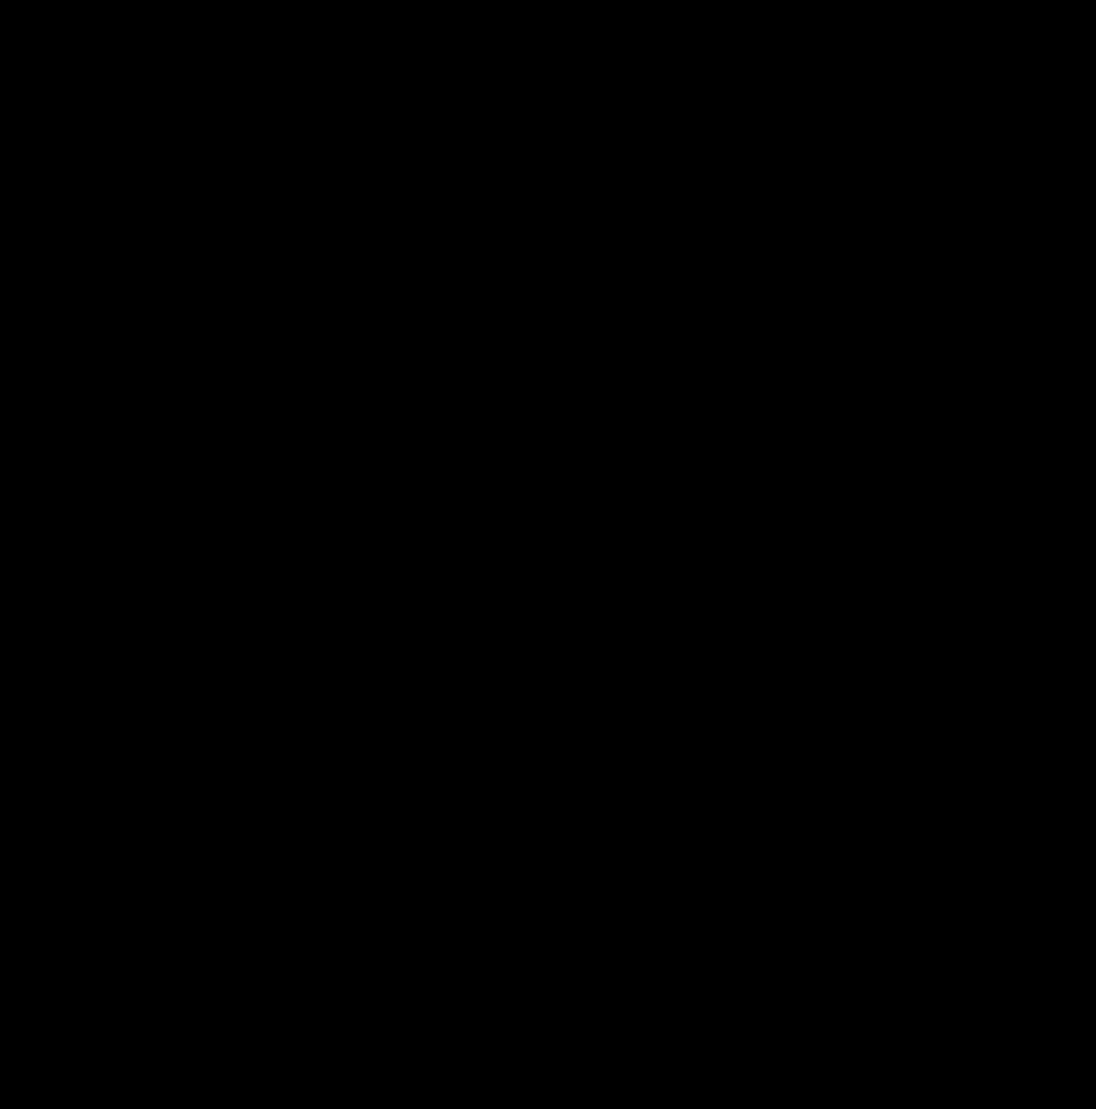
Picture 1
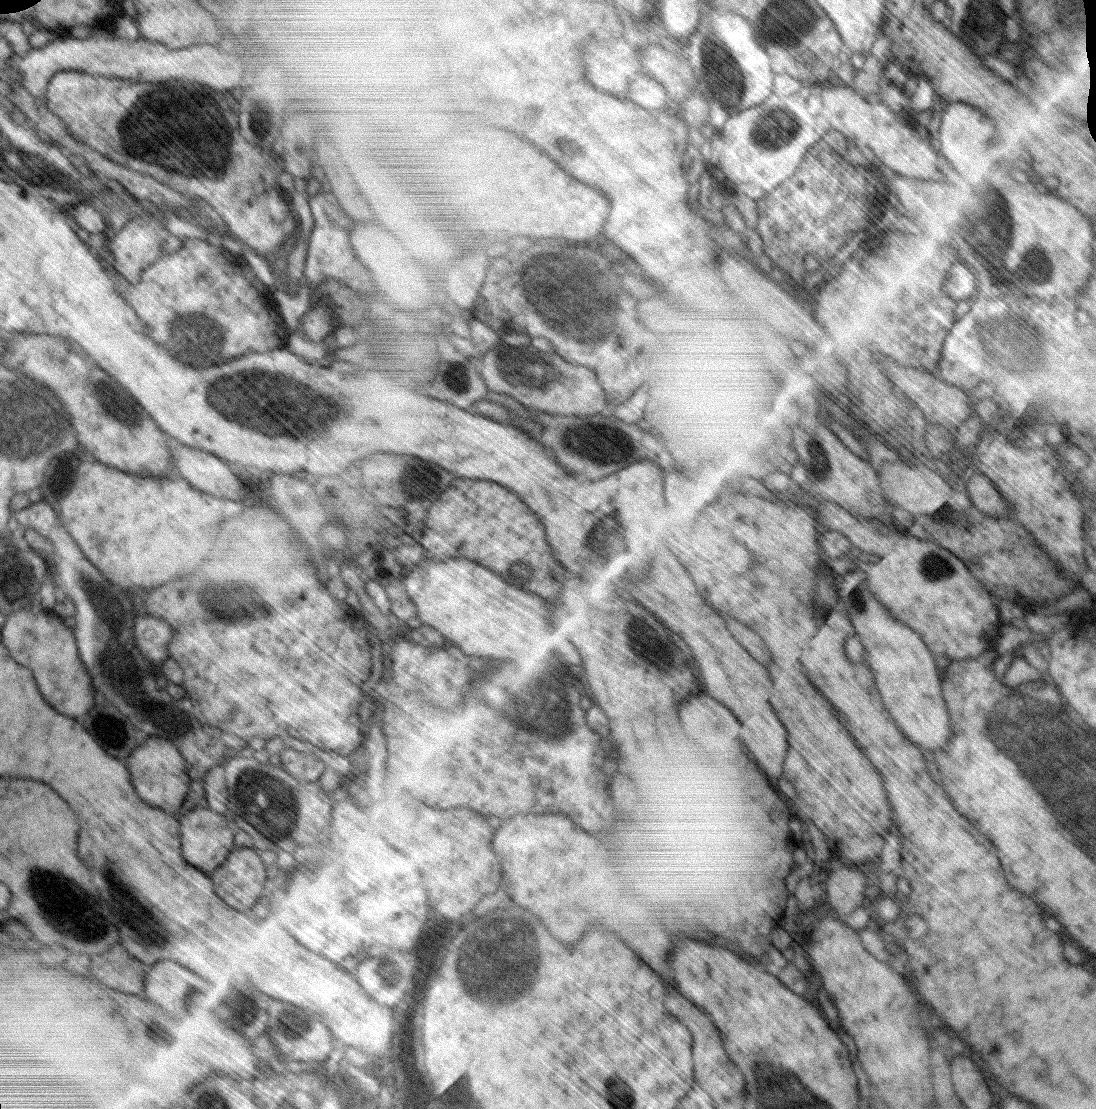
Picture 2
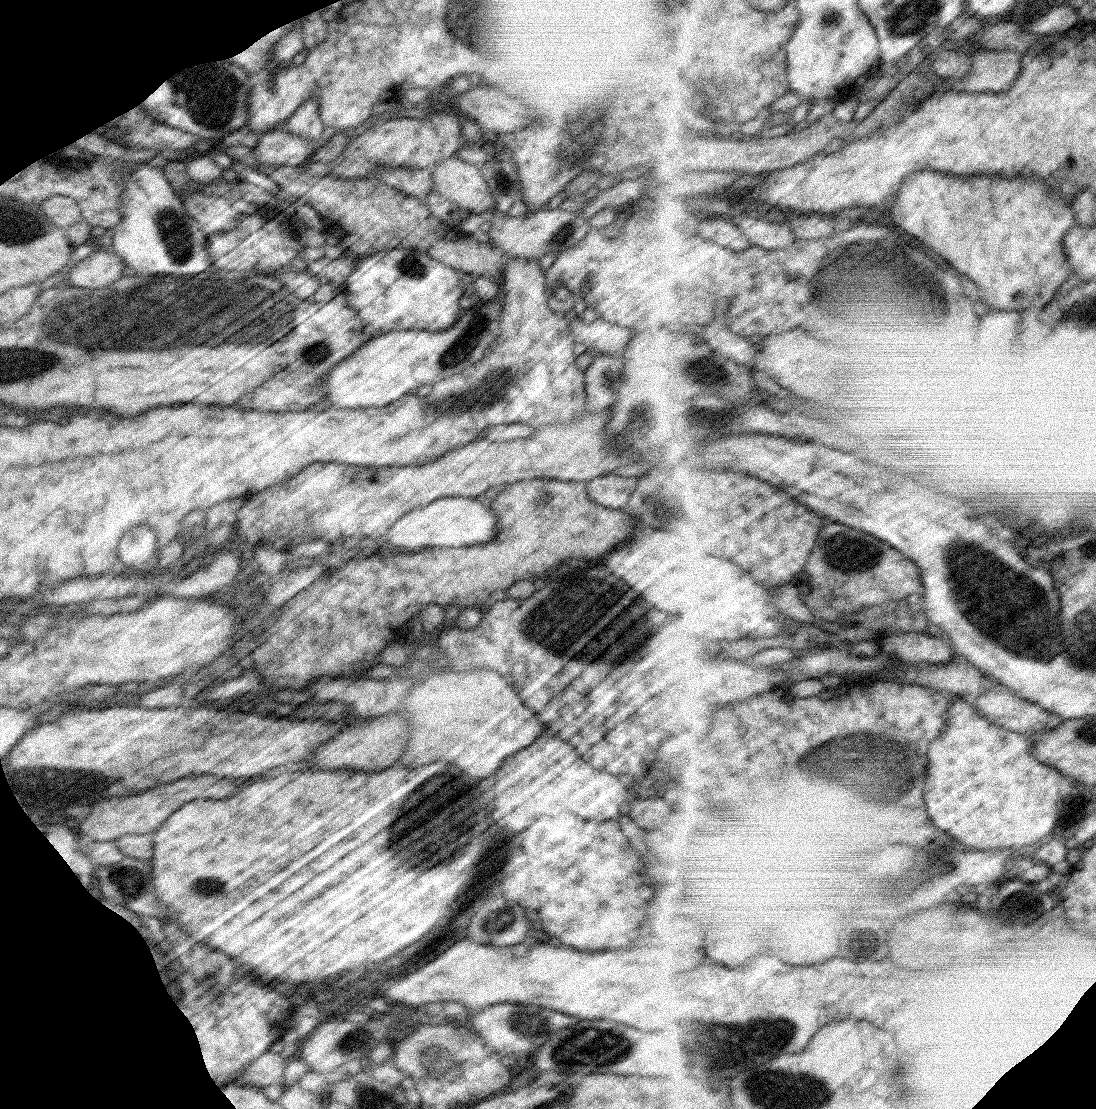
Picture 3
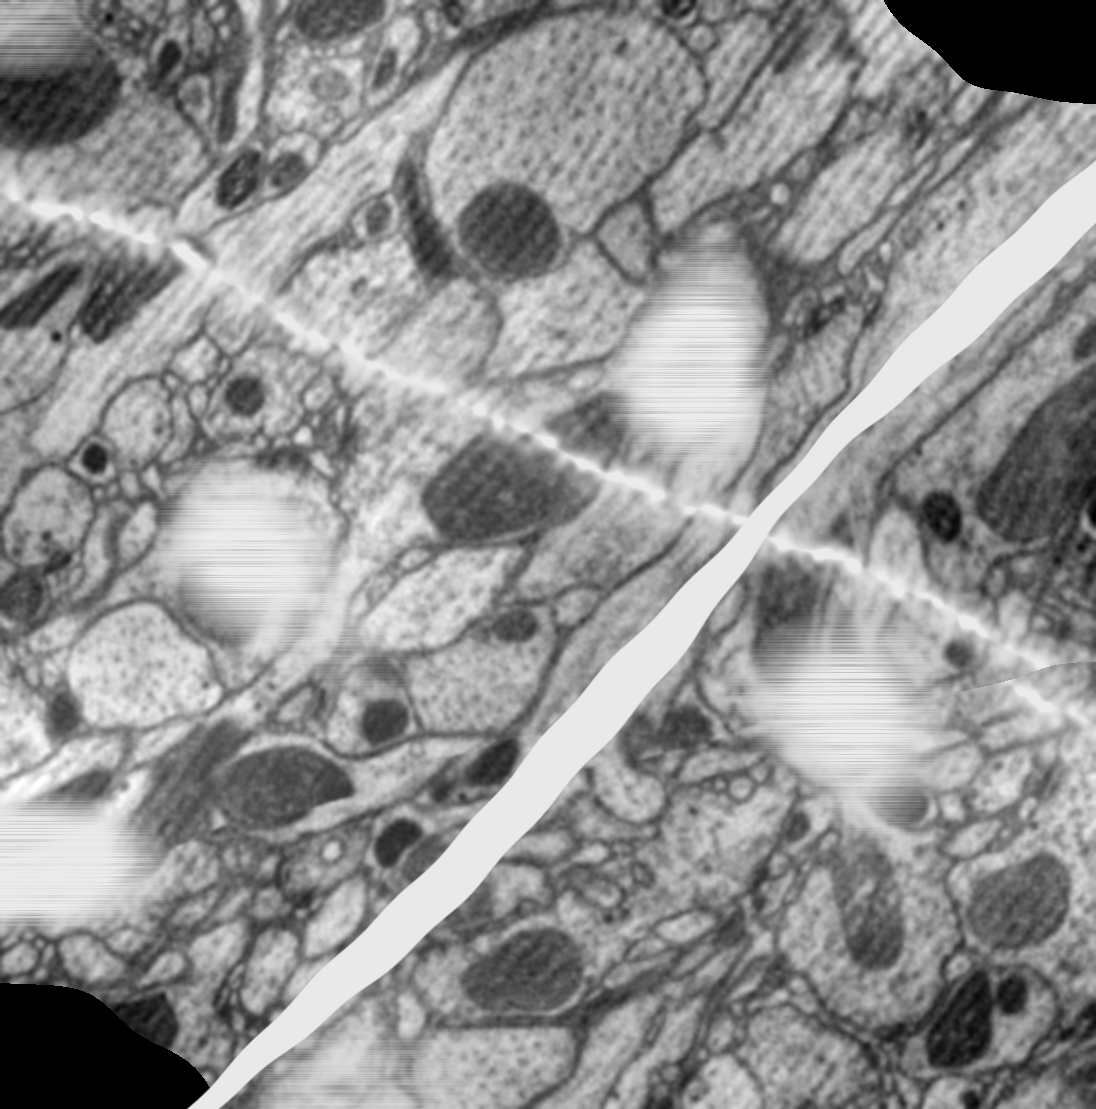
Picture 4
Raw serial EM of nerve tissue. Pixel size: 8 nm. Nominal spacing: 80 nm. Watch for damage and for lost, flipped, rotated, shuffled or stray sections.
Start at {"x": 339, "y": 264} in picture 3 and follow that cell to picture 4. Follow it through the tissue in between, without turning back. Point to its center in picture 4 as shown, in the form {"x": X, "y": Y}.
{"x": 1014, "y": 608}

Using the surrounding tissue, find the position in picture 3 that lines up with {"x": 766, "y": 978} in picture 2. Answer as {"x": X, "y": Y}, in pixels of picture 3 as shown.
{"x": 182, "y": 716}

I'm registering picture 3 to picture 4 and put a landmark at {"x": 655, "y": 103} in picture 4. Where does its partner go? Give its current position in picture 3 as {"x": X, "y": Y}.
{"x": 231, "y": 823}

